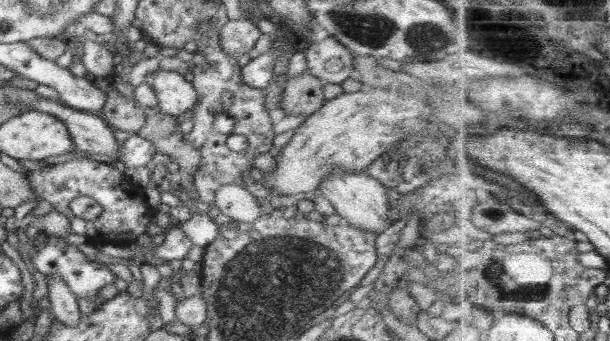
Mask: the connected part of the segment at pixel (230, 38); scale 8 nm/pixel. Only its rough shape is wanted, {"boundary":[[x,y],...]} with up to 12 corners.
{"boundary":[[250,18],[219,32],[221,50],[237,61],[261,34]]}

